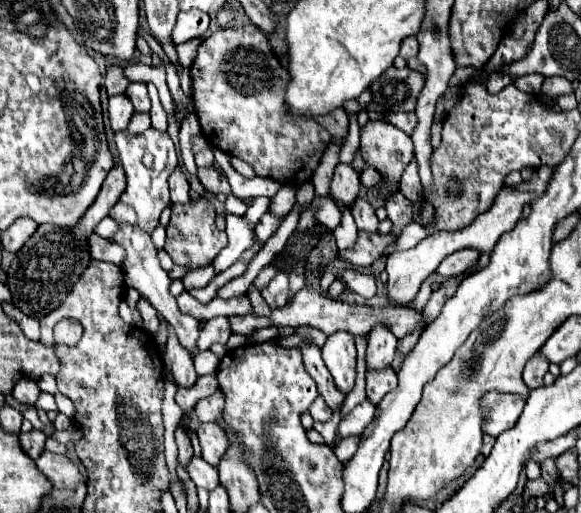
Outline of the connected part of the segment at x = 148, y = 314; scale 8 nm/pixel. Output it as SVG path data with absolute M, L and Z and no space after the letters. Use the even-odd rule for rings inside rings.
M140 298L140 302L138 302L138 310L140 310L142 318L144 318L144 330L150 332L150 334L156 334L160 322L158 322L158 312L154 310L154 306L152 306L146 298Z

